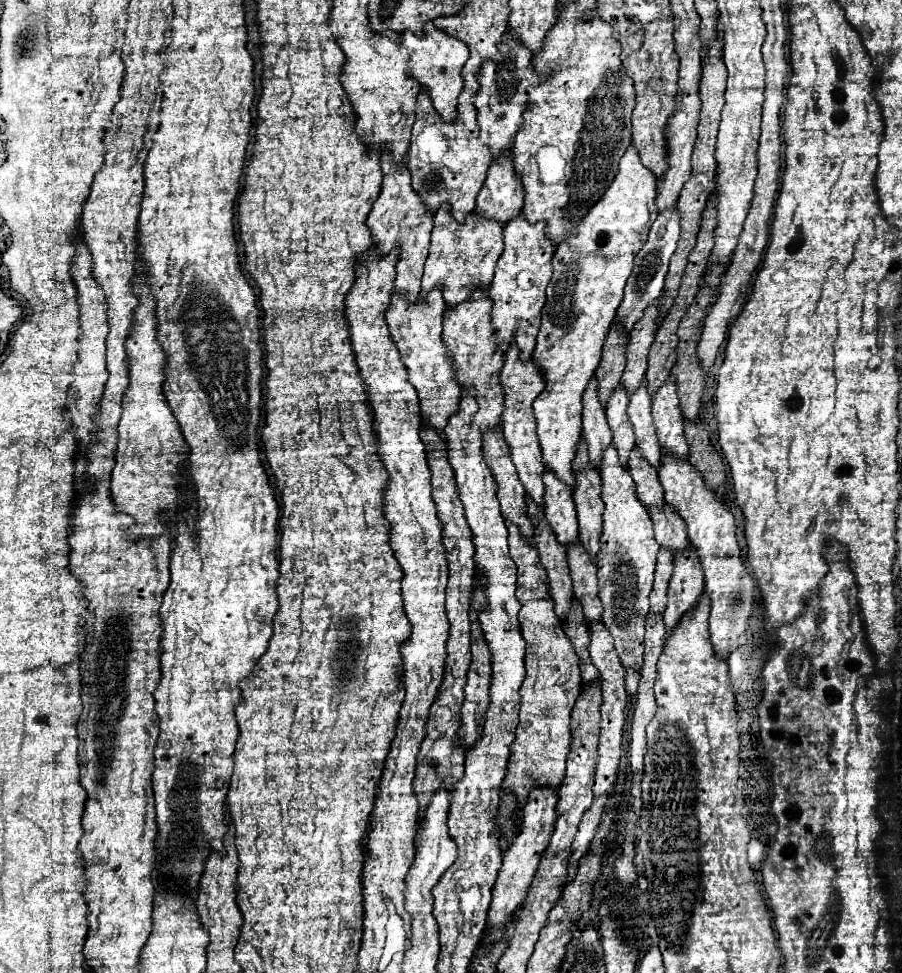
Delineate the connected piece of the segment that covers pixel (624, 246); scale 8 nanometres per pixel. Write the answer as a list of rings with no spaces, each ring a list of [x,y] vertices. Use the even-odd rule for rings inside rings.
[[[630,143],[624,157],[620,159],[620,169],[610,187],[576,225],[576,233],[558,245],[552,259],[554,275],[546,289],[542,325],[532,355],[536,365],[544,371],[546,377],[546,387],[534,401],[534,415],[538,423],[538,439],[544,455],[544,465],[550,467],[556,473],[556,477],[560,477],[568,485],[574,485],[572,455],[576,453],[576,443],[580,441],[582,435],[582,393],[600,363],[602,345],[616,317],[616,309],[620,305],[626,279],[632,273],[636,251],[640,251],[644,239],[648,239],[648,231],[658,215],[658,207],[654,201],[656,201],[656,177],[652,175],[650,169],[646,169],[640,163],[638,149],[634,147],[634,143]]]

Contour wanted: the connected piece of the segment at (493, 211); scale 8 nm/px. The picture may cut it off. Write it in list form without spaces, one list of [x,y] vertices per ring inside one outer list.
[[[512,151],[496,157],[488,169],[486,181],[476,199],[476,213],[486,219],[496,219],[506,225],[512,217],[522,213],[524,189],[522,179],[514,169]]]

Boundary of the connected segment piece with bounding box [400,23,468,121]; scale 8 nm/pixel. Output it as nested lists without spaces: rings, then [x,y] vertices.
[[[428,23],[426,25],[426,35],[424,37],[416,37],[414,33],[406,31],[400,35],[400,43],[412,51],[410,53],[410,67],[412,67],[412,73],[416,77],[418,83],[422,83],[422,87],[430,93],[430,99],[436,107],[436,111],[440,113],[440,117],[444,121],[452,121],[456,117],[456,105],[458,105],[458,95],[464,87],[464,81],[462,81],[462,67],[468,59],[468,47],[460,41],[460,39],[454,39],[450,37],[448,33],[440,31],[434,27],[434,23]]]

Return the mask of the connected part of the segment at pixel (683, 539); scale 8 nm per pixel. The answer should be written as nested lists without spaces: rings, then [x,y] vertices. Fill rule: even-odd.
[[[664,503],[664,507],[648,507],[648,513],[654,521],[656,541],[660,547],[670,547],[678,553],[688,545],[686,523],[670,505]]]

